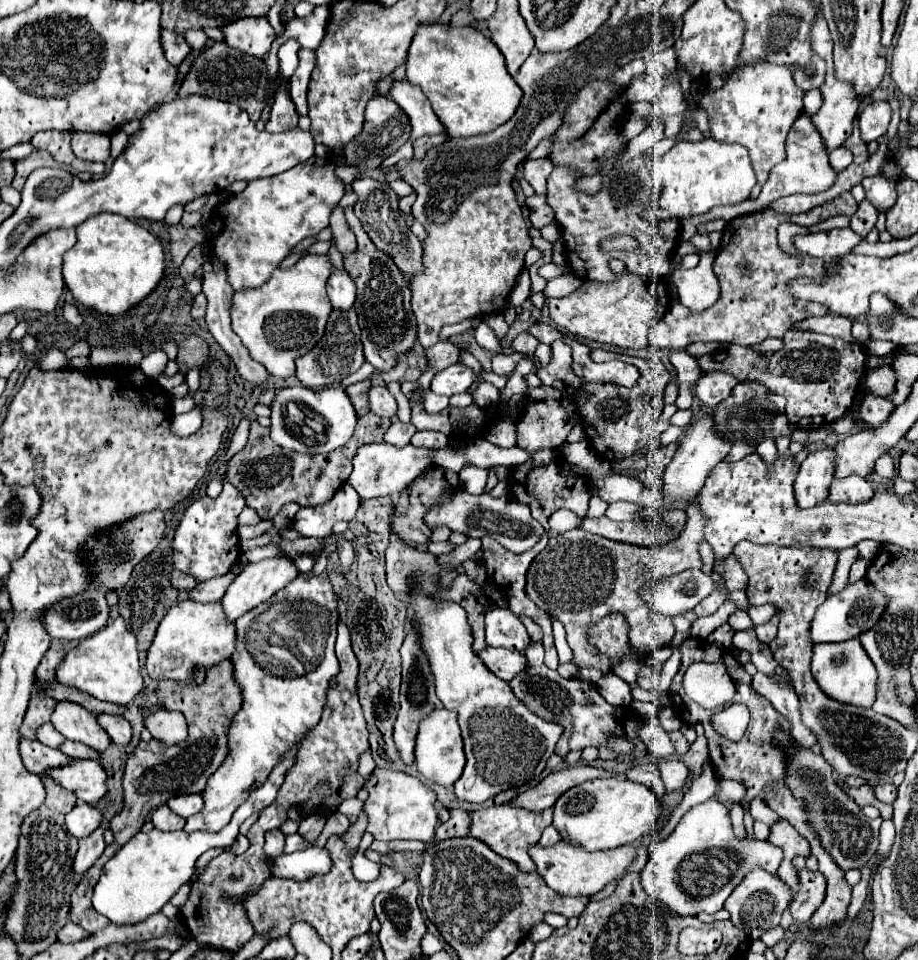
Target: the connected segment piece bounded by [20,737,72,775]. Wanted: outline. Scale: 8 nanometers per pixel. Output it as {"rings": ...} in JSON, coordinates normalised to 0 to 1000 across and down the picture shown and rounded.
{"rings":[[[28,768],[22,770],[22,786],[24,786],[28,801],[39,807],[46,807],[54,799],[65,799],[65,797],[72,797],[74,793],[78,793],[74,786],[65,784],[63,780],[44,776],[41,772],[33,772]]]}

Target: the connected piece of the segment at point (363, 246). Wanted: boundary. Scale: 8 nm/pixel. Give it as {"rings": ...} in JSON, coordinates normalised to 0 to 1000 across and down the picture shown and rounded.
{"rings":[[[377,218],[377,228],[390,249],[390,261],[377,268],[375,276],[390,299],[386,322],[390,326],[390,334],[394,343],[397,372],[412,386],[420,386],[429,382],[431,374],[438,372],[442,366],[447,366],[453,355],[453,330],[449,330],[449,322],[447,322],[447,301],[444,295],[440,293],[438,282],[431,278],[429,270],[410,259],[410,255],[403,251],[401,243],[394,239],[394,232],[390,230],[383,218]]]}

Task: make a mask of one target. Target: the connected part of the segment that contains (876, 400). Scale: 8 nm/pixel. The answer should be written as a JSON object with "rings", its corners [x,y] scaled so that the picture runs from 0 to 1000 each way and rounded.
{"rings":[[[941,411],[937,418],[937,434],[948,441],[948,443],[959,443],[959,439],[965,439],[967,430],[972,430],[974,420],[967,414],[956,414],[956,411]]]}

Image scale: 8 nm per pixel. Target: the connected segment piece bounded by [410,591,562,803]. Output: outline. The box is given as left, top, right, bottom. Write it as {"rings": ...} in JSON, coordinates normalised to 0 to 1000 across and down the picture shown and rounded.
{"rings":[[[455,616],[447,618],[447,626],[447,645],[453,647],[462,659],[462,678],[466,680],[471,701],[475,705],[475,724],[486,739],[499,741],[499,751],[505,768],[508,799],[503,803],[503,809],[495,816],[497,830],[512,836],[527,836],[545,824],[573,818],[575,814],[586,809],[593,803],[597,789],[603,784],[603,776],[612,766],[612,755],[597,753],[590,747],[582,745],[571,732],[566,732],[566,728],[558,722],[551,709],[545,709],[542,705],[538,705],[538,701],[532,701],[532,697],[527,697],[527,691],[514,678],[514,659],[508,645],[508,636],[499,628],[473,626],[471,622],[464,622]]]}

